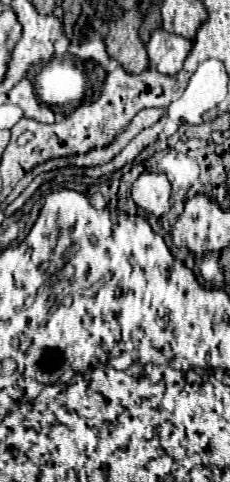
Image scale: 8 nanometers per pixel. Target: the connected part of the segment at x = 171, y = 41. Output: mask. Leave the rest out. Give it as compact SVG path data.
M155 29L147 43L149 61L163 75L177 75L189 51L191 51L189 39L175 33L167 33L163 29Z

